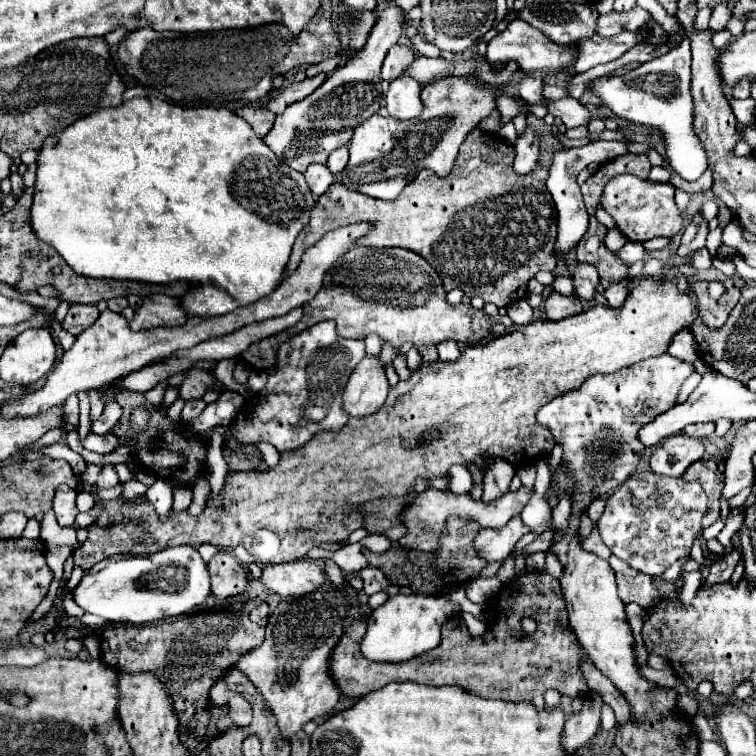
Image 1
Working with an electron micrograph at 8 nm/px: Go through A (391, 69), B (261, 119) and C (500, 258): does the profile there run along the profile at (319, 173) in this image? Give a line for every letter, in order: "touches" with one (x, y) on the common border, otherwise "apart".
A: apart
B: apart
C: touches (327, 190)

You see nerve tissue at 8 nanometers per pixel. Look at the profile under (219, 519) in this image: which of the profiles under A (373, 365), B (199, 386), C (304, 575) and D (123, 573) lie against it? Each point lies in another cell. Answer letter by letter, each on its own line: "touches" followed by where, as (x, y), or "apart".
A: touches (373, 412)
B: apart
C: touches (282, 562)
D: touches (141, 553)

